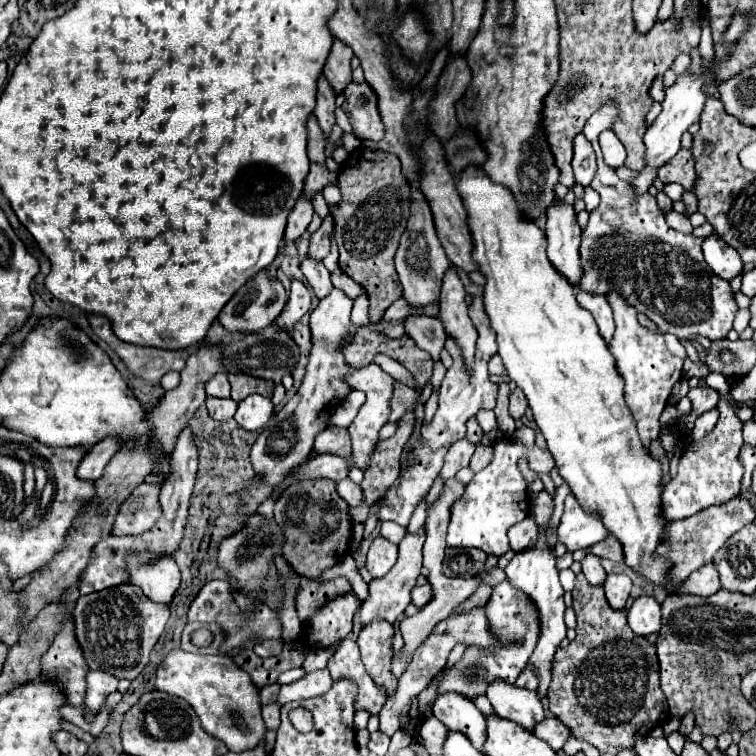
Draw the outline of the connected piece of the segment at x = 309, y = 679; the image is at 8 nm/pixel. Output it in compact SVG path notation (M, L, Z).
M328 668L324 670L316 670L312 674L306 674L300 680L284 684L278 692L277 702L280 706L284 706L286 702L292 700L304 700L304 698L312 698L312 696L320 696L324 692L328 692L332 686L332 678Z

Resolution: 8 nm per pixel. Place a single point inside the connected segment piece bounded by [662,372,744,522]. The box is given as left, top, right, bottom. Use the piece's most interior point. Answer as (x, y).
(709, 473)

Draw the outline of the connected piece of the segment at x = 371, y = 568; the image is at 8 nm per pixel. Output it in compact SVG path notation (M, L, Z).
M378 536L370 550L368 550L368 560L366 560L366 570L370 572L372 578L382 578L384 574L388 574L388 570L394 566L396 562L396 550L398 546L394 546L392 542L388 542L386 538Z

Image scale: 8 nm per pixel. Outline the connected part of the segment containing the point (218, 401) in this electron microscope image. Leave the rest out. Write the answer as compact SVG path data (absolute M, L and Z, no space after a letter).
M208 396L206 398L206 408L208 408L208 414L214 418L214 420L230 420L238 408L238 404L232 400L232 398L212 398Z

